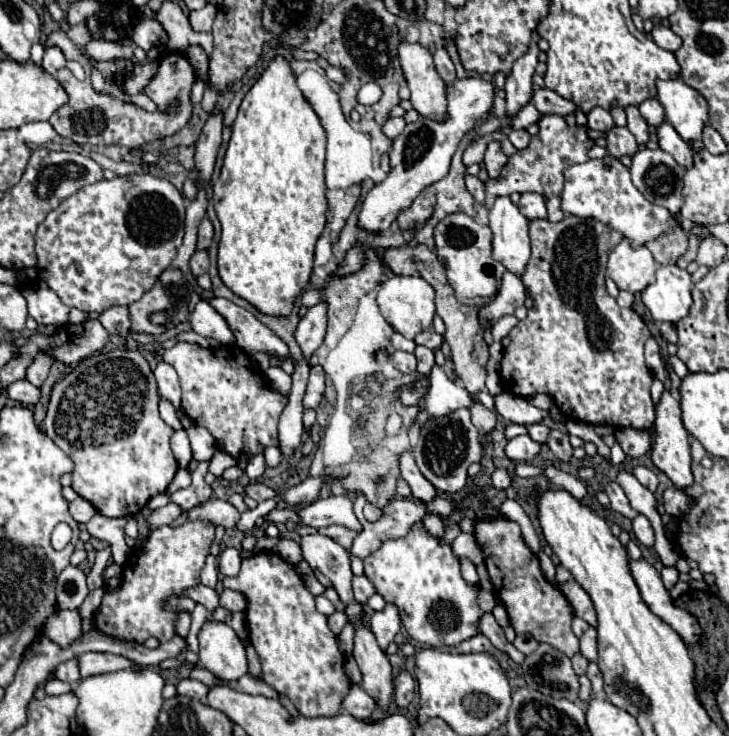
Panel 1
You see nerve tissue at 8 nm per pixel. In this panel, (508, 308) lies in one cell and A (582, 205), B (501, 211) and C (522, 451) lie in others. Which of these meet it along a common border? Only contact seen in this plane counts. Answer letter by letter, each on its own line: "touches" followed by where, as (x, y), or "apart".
A: apart
B: touches (513, 273)
C: apart

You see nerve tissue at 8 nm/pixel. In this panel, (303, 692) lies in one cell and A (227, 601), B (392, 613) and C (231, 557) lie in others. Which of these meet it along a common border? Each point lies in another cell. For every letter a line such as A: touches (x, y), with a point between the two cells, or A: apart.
A: touches (238, 591)
B: apart
C: touches (236, 574)

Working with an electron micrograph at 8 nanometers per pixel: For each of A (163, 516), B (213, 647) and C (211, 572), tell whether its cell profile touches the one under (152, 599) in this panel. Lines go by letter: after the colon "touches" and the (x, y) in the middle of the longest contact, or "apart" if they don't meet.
A: touches (160, 526)
B: apart
C: touches (202, 567)

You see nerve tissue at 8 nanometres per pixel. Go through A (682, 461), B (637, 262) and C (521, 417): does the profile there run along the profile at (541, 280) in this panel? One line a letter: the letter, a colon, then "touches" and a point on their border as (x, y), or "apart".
A: touches (655, 417)
B: touches (608, 255)
C: touches (515, 395)

